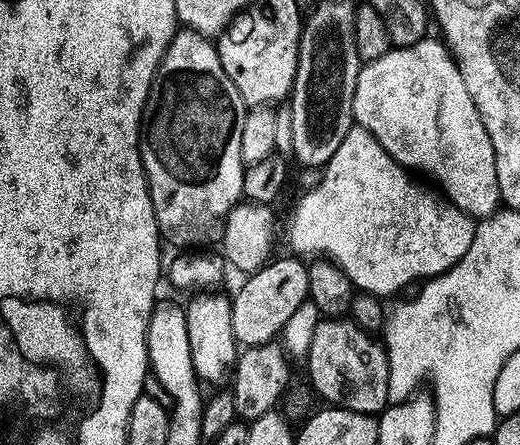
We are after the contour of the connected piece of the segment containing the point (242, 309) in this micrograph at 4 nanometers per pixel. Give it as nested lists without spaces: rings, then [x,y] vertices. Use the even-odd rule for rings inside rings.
[[[287,255],[269,260],[256,272],[243,278],[244,286],[232,302],[232,330],[240,347],[266,344],[281,336],[283,328],[299,305],[309,300],[308,265],[299,256]],[[277,259],[277,261],[276,261]]]

